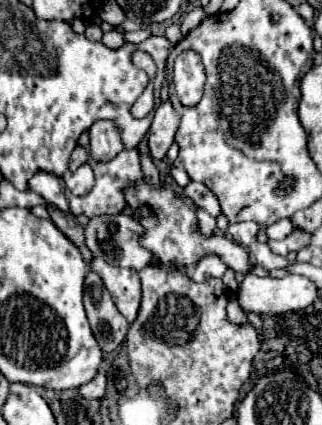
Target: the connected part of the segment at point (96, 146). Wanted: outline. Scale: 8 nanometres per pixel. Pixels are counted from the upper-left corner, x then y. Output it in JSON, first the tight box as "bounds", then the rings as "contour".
{"bounds":[88,121,124,161],"contour":[[[96,121],[90,127],[88,135],[90,135],[90,157],[94,161],[110,161],[124,149],[120,131],[112,121]]]}

